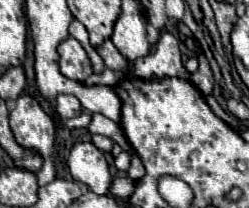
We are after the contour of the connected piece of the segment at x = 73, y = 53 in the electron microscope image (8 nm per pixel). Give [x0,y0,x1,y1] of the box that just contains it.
[59,37,93,83]

